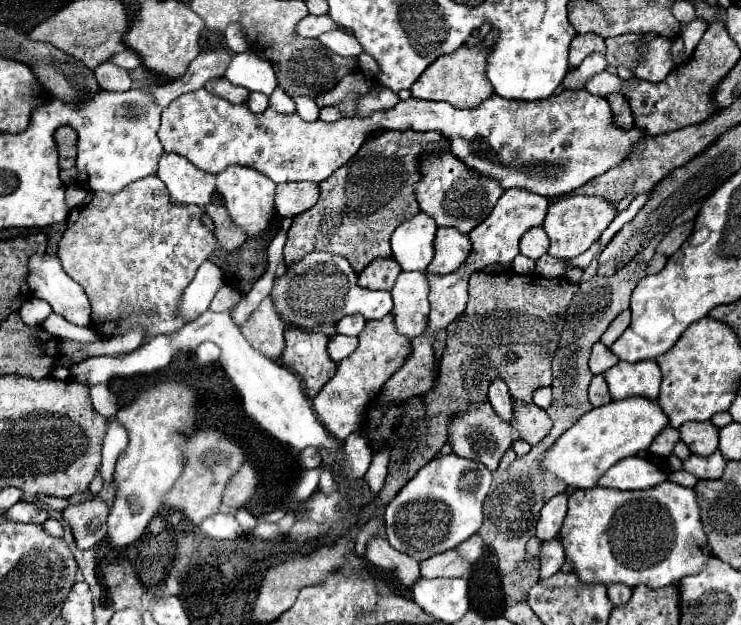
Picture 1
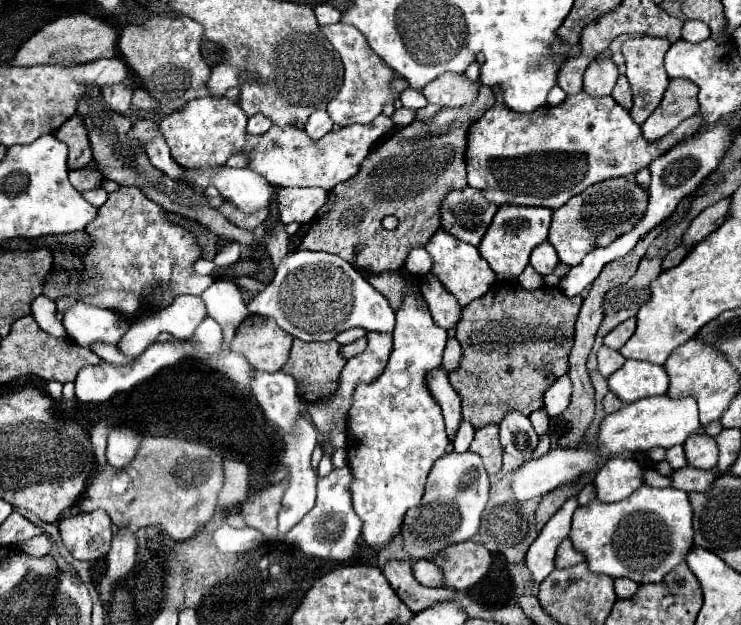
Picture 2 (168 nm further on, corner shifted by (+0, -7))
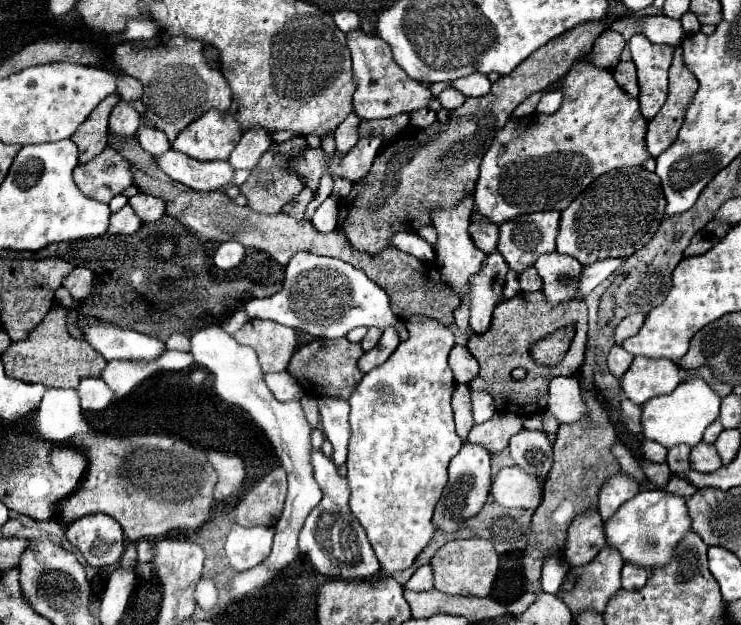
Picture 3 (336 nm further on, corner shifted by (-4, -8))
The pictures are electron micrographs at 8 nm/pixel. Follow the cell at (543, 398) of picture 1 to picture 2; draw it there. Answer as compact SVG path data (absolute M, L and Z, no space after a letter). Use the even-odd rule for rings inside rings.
M567 375L559 377L547 391L545 391L545 411L551 417L559 417L571 399L571 381Z

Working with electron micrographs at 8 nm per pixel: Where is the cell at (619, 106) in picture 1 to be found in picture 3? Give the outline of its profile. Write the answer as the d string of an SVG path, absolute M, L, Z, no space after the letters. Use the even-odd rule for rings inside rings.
M619 62L613 68L615 82L633 98L639 96L639 86L637 86L637 74L635 74L635 64L633 62Z

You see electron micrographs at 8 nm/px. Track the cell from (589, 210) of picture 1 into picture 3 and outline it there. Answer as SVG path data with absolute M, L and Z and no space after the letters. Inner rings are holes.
M633 166L627 170L613 170L603 176L599 176L587 190L583 190L563 212L559 222L559 234L557 234L557 252L573 256L583 266L601 260L601 258L621 258L631 256L637 250L641 250L657 232L665 208L665 196L661 190L661 182L655 176L655 172L647 172L641 166Z

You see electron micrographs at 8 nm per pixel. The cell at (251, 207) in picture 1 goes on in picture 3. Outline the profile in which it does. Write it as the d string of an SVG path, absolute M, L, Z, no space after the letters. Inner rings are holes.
M173 150L159 156L157 164L173 180L201 192L223 190L233 184L233 176L235 176L235 170L231 168L229 162L221 162L221 160L201 162Z

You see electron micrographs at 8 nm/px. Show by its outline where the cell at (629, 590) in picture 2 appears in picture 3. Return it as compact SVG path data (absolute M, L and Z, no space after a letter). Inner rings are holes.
M625 564L623 574L621 574L623 588L625 590L641 590L647 582L647 576L649 576L649 572L645 568L635 566L635 564Z

